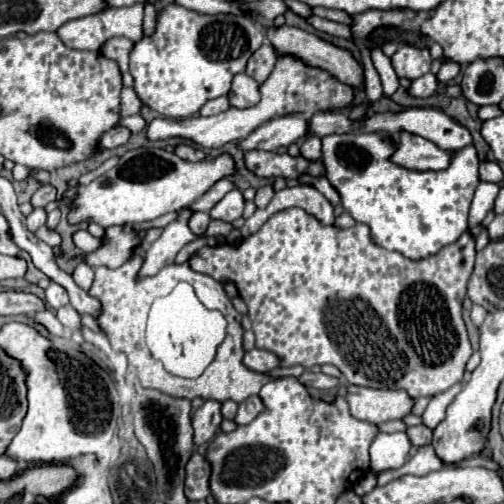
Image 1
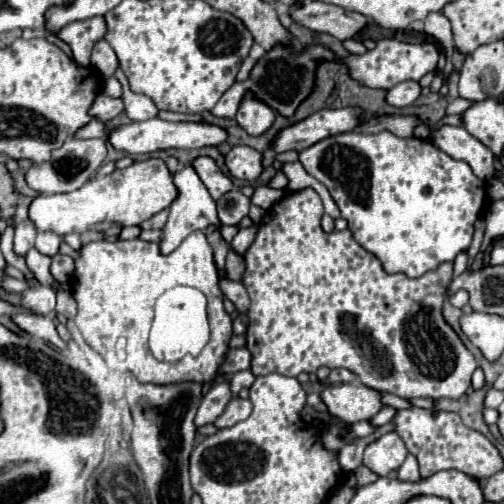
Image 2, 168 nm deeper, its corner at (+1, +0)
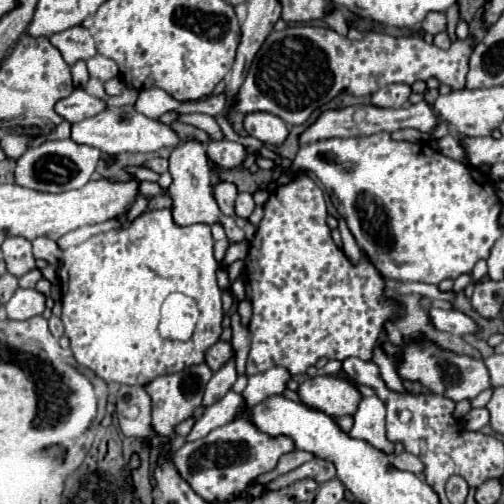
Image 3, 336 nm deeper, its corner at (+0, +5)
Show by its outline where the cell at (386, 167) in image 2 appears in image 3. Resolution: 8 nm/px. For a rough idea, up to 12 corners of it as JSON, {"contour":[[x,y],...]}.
{"contour":[[386,131],[298,149],[392,281],[502,233],[480,169]]}

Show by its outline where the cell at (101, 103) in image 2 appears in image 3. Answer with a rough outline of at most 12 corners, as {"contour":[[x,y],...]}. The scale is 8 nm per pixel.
{"contour":[[84,89],[56,103],[56,113],[70,123],[94,117],[106,101]]}

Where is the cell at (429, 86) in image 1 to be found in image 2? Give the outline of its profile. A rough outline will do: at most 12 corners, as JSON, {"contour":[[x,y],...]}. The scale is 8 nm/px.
{"contour":[[417,82],[387,90],[387,104],[405,108],[421,94]]}

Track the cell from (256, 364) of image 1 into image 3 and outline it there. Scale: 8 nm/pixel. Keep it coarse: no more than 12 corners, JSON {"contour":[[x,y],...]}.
{"contour":[[218,341],[206,353],[212,371],[224,367],[234,353],[232,343]]}

